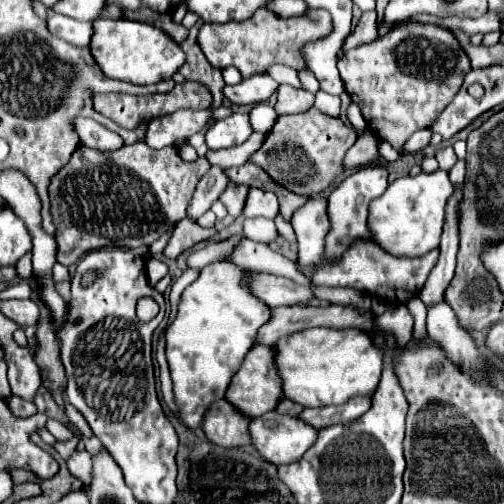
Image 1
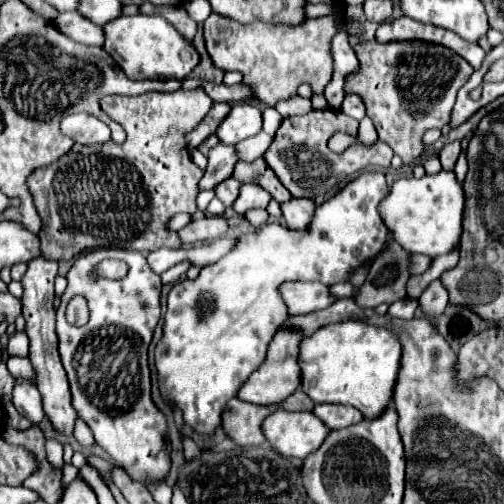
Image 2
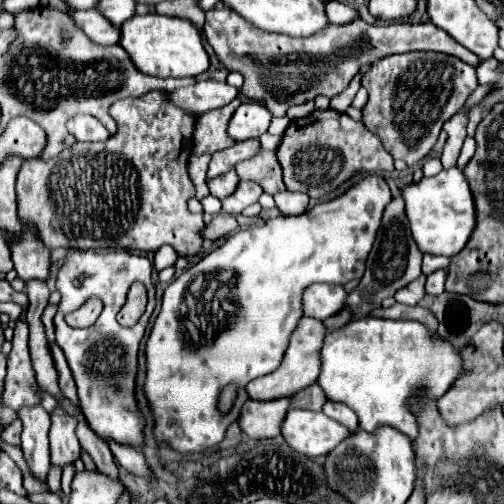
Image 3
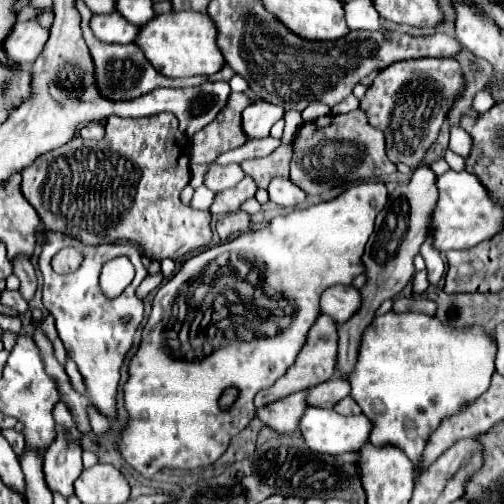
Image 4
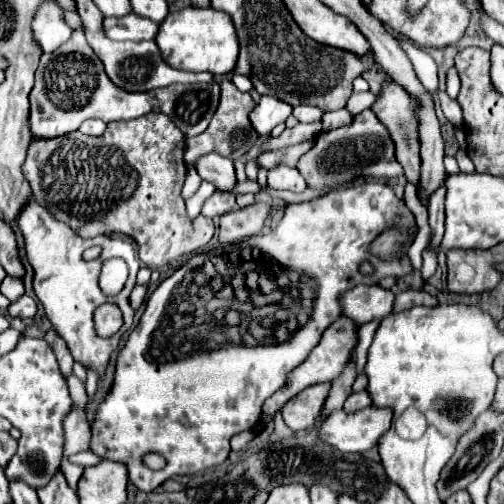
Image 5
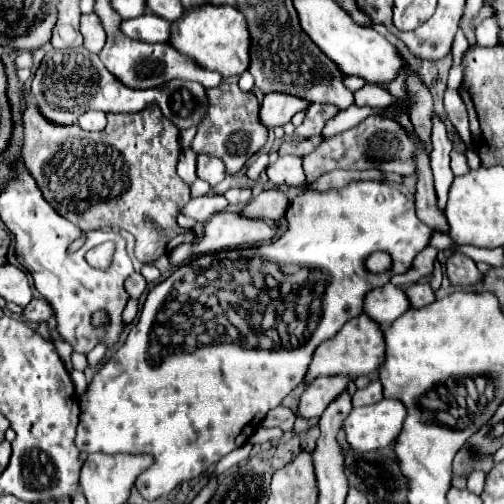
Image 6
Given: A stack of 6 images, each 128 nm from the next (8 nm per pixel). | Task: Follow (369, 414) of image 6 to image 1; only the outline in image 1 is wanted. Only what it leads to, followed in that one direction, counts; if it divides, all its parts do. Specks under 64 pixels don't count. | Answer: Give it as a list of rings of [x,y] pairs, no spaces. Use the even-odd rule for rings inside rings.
[[[268,412],[250,424],[252,444],[274,466],[292,464],[316,442],[318,430],[300,418]]]

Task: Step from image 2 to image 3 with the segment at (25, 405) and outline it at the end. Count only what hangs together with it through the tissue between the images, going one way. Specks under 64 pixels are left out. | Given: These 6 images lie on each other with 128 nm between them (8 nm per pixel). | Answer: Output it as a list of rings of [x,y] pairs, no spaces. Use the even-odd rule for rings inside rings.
[[[42,406],[36,408],[22,408],[18,412],[22,420],[22,452],[32,476],[40,482],[48,478],[48,428],[50,416]]]

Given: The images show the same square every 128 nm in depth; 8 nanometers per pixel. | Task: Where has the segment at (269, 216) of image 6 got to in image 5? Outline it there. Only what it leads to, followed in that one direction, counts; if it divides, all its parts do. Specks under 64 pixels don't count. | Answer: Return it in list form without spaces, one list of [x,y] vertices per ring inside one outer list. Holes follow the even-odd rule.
[[[254,202],[246,208],[232,210],[220,218],[220,242],[232,244],[242,242],[254,234],[260,234],[264,230],[264,222],[270,214],[270,206],[262,202]]]

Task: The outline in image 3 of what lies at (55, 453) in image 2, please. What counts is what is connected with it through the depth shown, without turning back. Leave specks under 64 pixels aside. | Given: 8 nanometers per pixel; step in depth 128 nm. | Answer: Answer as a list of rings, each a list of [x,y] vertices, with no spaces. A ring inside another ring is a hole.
[[[51,465],[48,472],[47,484],[50,488],[50,491],[56,494],[57,496],[60,496],[61,476],[62,469],[60,467]]]

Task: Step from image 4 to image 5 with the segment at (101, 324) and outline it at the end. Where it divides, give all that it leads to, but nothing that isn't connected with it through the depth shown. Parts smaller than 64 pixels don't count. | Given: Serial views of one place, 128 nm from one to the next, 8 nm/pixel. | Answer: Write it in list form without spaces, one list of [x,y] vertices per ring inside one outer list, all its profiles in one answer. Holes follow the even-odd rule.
[[[30,198],[28,204],[22,208],[22,212],[16,218],[16,224],[20,226],[22,236],[24,236],[26,258],[30,262],[30,266],[34,268],[34,292],[36,292],[38,300],[42,302],[48,320],[52,322],[54,330],[66,340],[74,360],[82,362],[86,368],[94,368],[102,376],[102,372],[108,366],[110,354],[118,348],[118,342],[120,342],[122,334],[126,330],[130,330],[132,318],[134,318],[134,310],[130,308],[128,296],[130,296],[130,292],[136,284],[136,272],[140,268],[140,260],[136,256],[136,248],[134,248],[132,240],[128,240],[124,236],[118,236],[118,234],[84,240],[68,224],[56,220],[44,206],[36,204],[34,198]],[[94,244],[102,246],[102,256],[94,262],[86,262],[82,258],[82,252],[86,248],[94,246]],[[108,258],[124,258],[124,262],[128,264],[128,270],[130,270],[126,286],[122,288],[122,292],[118,296],[106,296],[98,286],[102,264]],[[106,302],[112,302],[122,310],[124,326],[114,336],[100,338],[94,332],[92,314],[94,314],[96,306],[106,304]]]

